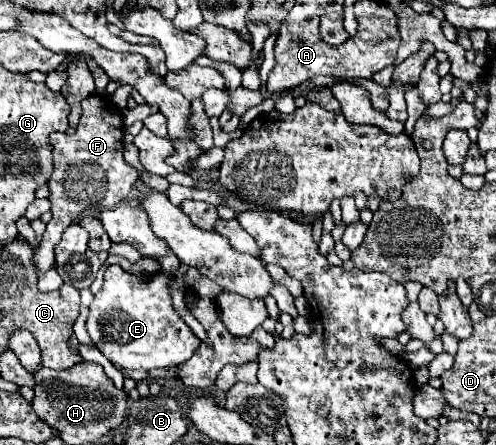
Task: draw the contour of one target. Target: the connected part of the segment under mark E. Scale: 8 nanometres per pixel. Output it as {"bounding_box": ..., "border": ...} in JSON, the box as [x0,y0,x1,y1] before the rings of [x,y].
{"bounding_box":[87,265,199,369],"border":[[[109,265],[105,271],[105,281],[101,291],[95,293],[93,303],[89,305],[87,333],[91,335],[97,349],[113,363],[125,369],[153,369],[153,367],[169,367],[187,361],[195,349],[199,347],[199,339],[187,327],[187,323],[177,315],[171,305],[171,275],[167,271],[159,271],[155,275],[131,275],[123,271],[119,265]]]}

